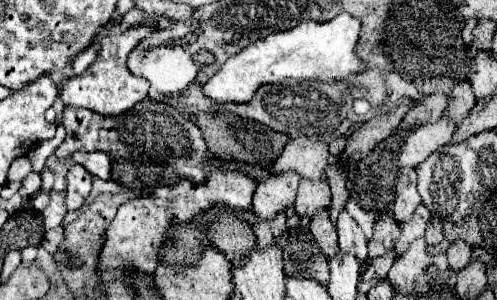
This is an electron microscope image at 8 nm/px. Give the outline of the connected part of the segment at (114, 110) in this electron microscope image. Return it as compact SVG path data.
M118 25L112 27L108 37L102 41L98 59L90 65L86 73L66 77L60 81L60 99L64 105L84 107L102 117L118 117L148 95L150 83L138 75L132 75L130 69L126 67L126 59L128 59L128 53L140 43L140 39L150 35L154 27L140 27L140 31L128 31L128 35L116 35L116 31L120 31Z

